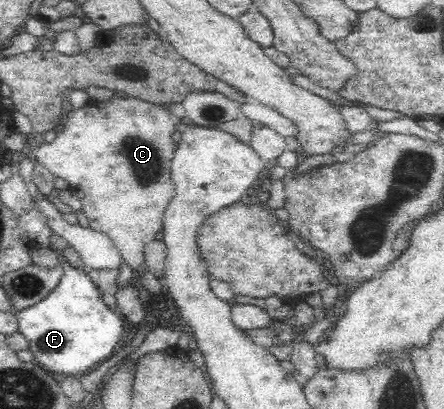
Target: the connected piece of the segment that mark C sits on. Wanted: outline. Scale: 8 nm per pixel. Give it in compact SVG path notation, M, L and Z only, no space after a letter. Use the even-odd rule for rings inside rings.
M115 96L106 101L91 100L84 107L73 107L62 119L62 129L52 142L32 147L28 137L23 138L23 147L31 150L40 165L44 165L55 178L70 185L79 197L81 207L88 218L90 227L106 233L119 249L121 259L138 276L140 285L149 293L160 295L163 292L160 274L152 272L146 264L144 249L146 244L156 239L156 233L163 229L163 213L174 197L174 182L171 180L171 163L176 144L172 135L181 131L184 121L162 107L136 96Z

